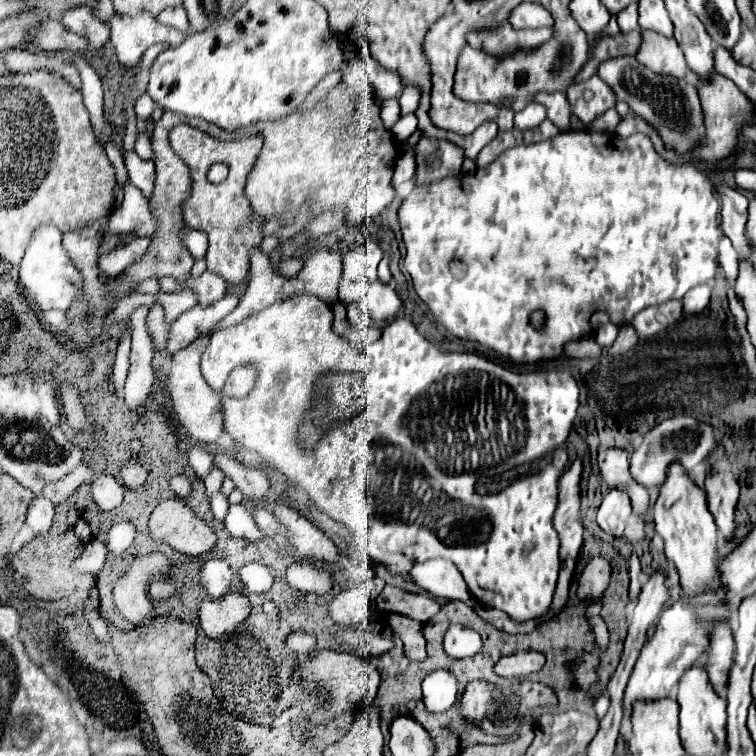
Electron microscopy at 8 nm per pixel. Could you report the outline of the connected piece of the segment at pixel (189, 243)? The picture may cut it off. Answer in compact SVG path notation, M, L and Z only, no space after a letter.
M189 228L189 230L181 232L181 240L183 240L185 248L193 254L195 260L205 256L205 252L207 252L207 236L205 236L205 232Z

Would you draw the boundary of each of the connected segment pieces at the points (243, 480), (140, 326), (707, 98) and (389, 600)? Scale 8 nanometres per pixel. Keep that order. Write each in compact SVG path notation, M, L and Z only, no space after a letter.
M213 454L213 458L215 458L215 466L221 468L225 476L229 476L235 482L235 486L243 492L245 498L255 500L255 502L265 500L269 492L269 478L265 476L265 472L249 468L237 462L229 454Z
M139 306L130 316L133 328L131 338L131 354L129 354L129 374L125 382L125 402L127 406L137 412L143 402L147 400L153 384L153 338L147 328L147 314L149 306Z
M721 74L701 78L701 82L697 86L697 94L699 94L699 102L701 102L703 116L705 116L705 120L703 120L705 137L697 145L695 154L699 157L699 161L719 162L733 152L741 124L743 124L743 120L749 118L751 102L733 82L729 82Z
M385 586L375 602L377 602L377 608L385 614L413 616L421 622L429 622L439 612L439 604L433 598L411 594L395 586Z

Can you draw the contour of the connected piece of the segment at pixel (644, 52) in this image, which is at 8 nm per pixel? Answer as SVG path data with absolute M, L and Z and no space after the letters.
M643 32L643 44L637 52L637 60L659 76L683 78L687 64L681 48L673 38L657 36L655 32Z

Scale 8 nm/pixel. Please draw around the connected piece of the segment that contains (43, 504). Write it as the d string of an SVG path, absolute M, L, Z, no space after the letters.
M33 496L33 500L29 502L27 508L27 520L25 524L35 532L35 534L45 534L51 528L55 510L53 510L53 502L43 498L43 496Z

